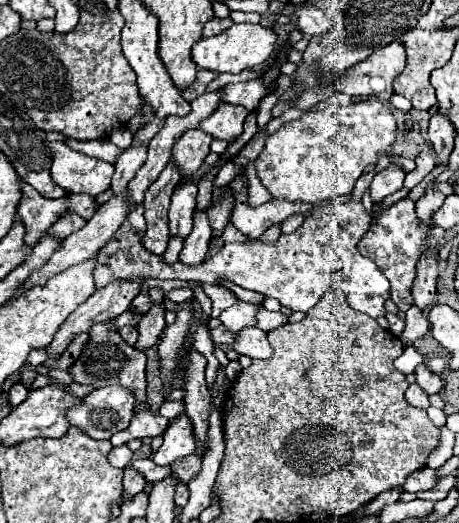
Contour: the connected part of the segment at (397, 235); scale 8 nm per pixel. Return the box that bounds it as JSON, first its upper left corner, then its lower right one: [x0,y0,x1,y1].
[357,199,425,311]

